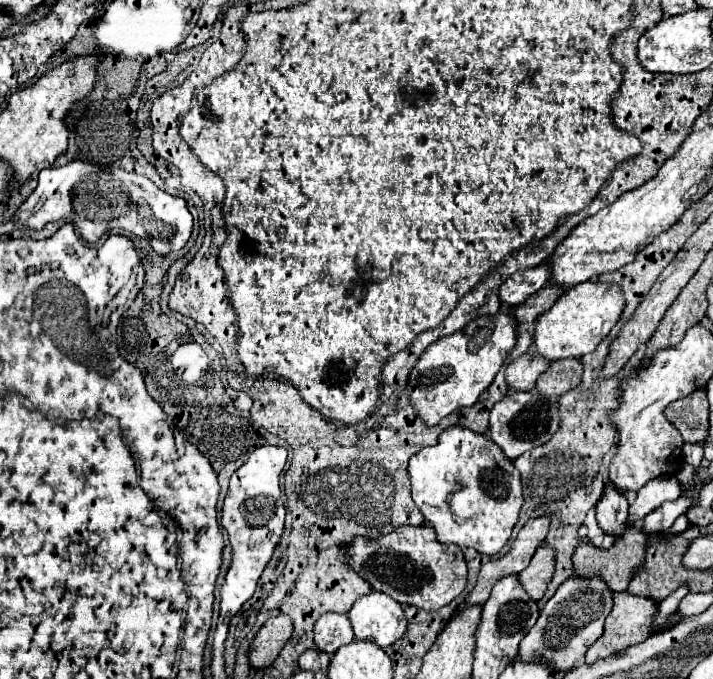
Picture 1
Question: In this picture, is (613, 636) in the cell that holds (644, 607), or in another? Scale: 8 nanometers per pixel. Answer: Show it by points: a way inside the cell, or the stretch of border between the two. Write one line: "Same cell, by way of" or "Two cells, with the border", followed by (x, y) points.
Same cell, by way of (612, 634)

